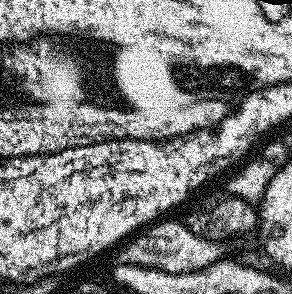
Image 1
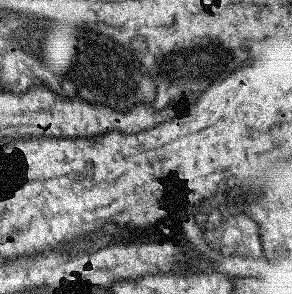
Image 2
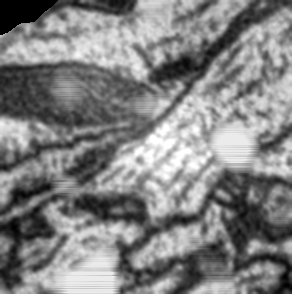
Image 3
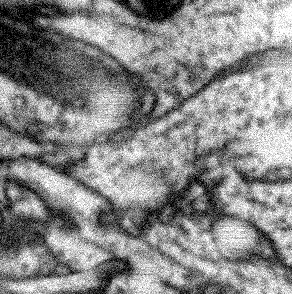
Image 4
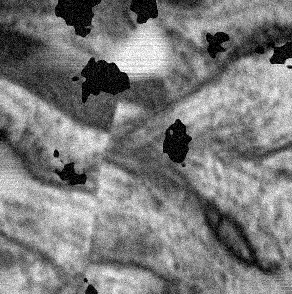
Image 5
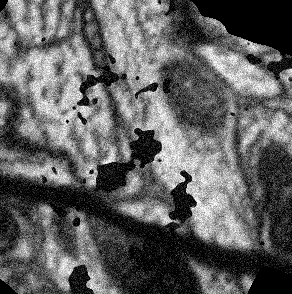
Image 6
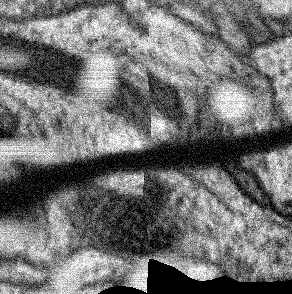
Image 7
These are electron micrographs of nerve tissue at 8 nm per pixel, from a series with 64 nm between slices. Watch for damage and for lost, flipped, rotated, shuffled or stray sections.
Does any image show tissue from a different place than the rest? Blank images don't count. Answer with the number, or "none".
none

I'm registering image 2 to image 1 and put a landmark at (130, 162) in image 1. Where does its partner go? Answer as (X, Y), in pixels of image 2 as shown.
(112, 161)

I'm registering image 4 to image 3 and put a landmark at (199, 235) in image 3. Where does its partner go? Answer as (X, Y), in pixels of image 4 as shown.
(164, 240)

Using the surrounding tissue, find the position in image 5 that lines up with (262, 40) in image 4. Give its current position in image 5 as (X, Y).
(269, 22)

